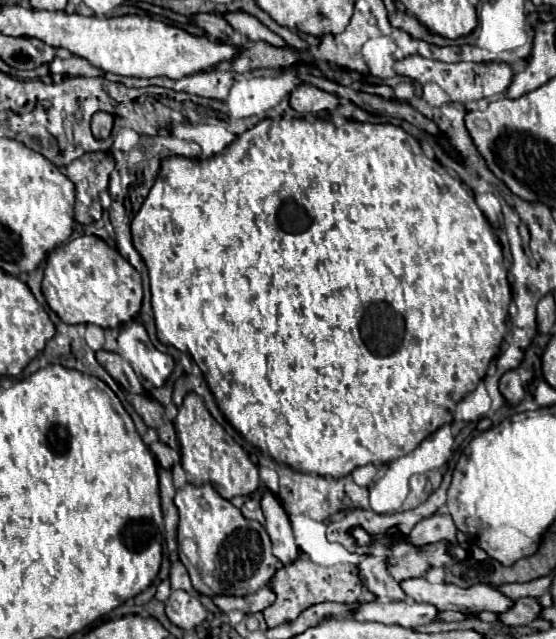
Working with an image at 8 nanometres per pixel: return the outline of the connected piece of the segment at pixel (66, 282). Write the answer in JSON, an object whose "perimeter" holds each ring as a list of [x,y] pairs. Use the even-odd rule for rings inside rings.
{"perimeter":[[[80,236],[48,254],[42,294],[48,306],[66,324],[96,324],[100,328],[116,328],[130,322],[142,302],[140,274],[98,236]]]}

